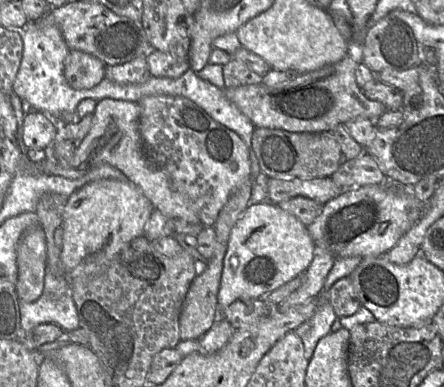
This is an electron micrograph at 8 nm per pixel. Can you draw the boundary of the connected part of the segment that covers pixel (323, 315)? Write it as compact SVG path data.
M322 293L315 314L294 330L302 340L307 360L311 359L319 340L331 333L331 326L337 319L333 307Z

